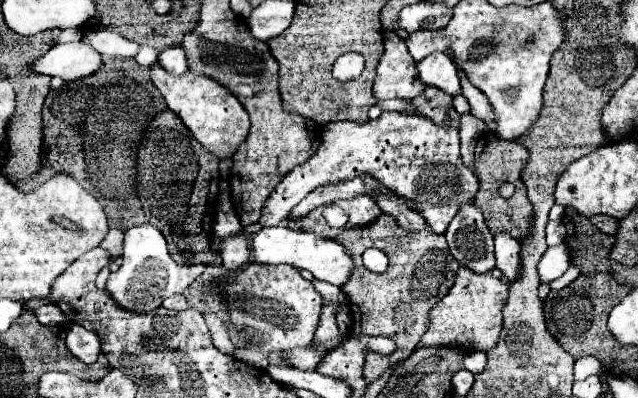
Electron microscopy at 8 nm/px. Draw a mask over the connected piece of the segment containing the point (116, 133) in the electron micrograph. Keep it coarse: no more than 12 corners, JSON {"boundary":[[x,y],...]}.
{"boundary":[[104,58],[50,90],[38,186],[66,172],[110,228],[146,222],[138,142],[166,102],[150,68]]}

